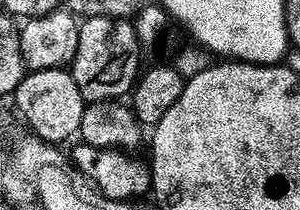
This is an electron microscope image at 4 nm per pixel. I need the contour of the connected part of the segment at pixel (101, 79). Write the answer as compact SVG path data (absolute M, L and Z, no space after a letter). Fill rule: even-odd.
M112 17L83 18L78 28L78 44L74 62L68 70L74 76L76 89L80 89L87 103L117 100L133 88L139 74L137 30L130 19Z

